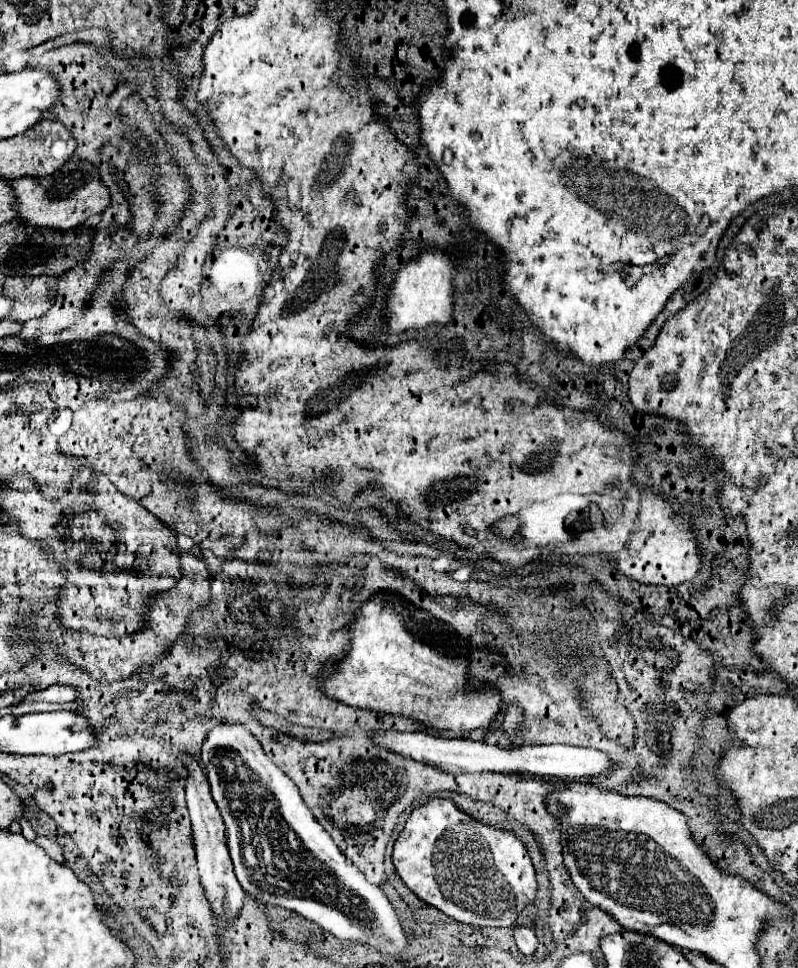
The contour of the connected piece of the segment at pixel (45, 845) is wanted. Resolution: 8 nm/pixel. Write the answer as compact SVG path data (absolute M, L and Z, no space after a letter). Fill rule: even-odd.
M37 836L37 838L35 838L35 844L41 846L51 860L55 860L57 864L65 864L63 850L61 850L61 846L59 846L53 838L49 838L49 836Z

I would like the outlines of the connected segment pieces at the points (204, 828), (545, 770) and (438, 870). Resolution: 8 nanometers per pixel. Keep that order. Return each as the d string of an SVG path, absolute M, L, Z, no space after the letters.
M189 760L189 778L187 778L187 808L191 814L191 822L193 822L193 840L195 840L195 850L197 850L197 866L199 866L199 874L201 874L201 884L205 888L205 894L211 902L213 914L215 914L215 922L219 922L219 926L223 924L223 914L235 914L235 910L239 910L239 906L243 906L243 898L245 892L241 888L241 884L235 878L233 872L233 864L231 864L231 856L227 850L227 838L225 838L225 826L223 826L223 818L219 814L219 808L215 806L211 792L209 792L209 782L207 776L203 772L203 768Z
M381 732L373 734L373 742L391 752L411 756L417 762L429 764L441 772L449 774L465 774L465 772L505 772L505 774L535 774L535 776L557 776L557 778L585 778L597 776L611 770L611 762L605 754L595 748L577 748L565 744L551 746L509 746L503 748L499 744L489 744L489 740L471 740L457 736L433 736L423 732Z
M429 800L411 812L393 846L393 864L419 900L475 928L513 926L537 890L523 842L509 830L495 830L473 820L451 800Z

